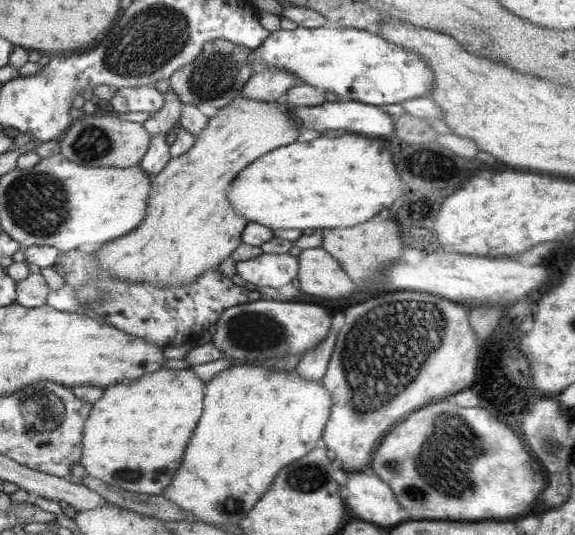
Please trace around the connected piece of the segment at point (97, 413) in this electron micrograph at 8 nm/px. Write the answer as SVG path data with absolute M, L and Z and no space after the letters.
M190 367L180 370L162 368L146 374L140 380L114 384L104 390L104 396L94 404L82 431L82 459L80 465L94 478L106 484L118 486L127 492L160 494L170 476L176 472L184 448L202 416L204 406L204 384Z

